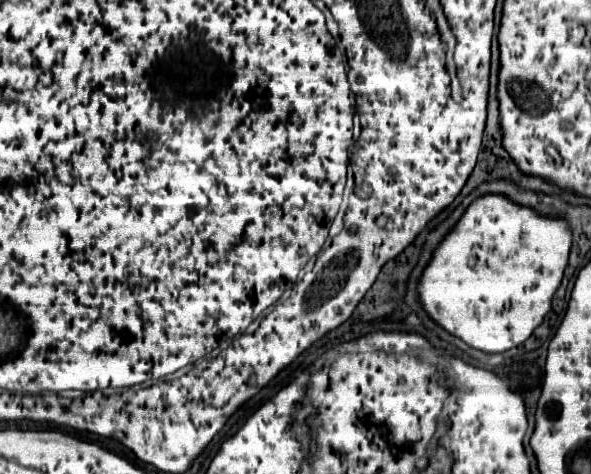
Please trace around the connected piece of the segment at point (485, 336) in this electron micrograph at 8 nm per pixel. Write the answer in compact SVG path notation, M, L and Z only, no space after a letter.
M483 196L479 198L477 202L473 202L465 216L459 220L457 228L441 242L441 246L435 250L433 254L433 260L429 262L429 266L425 268L423 276L421 276L421 282L419 282L419 300L423 304L423 308L427 310L427 314L437 322L441 324L447 332L459 336L465 344L469 344L471 348L475 350L481 350L481 352L487 352L487 354L497 354L497 352L505 352L513 346L519 346L523 344L531 334L533 330L543 322L543 318L551 312L551 298L555 294L555 290L559 288L561 284L561 278L563 278L563 272L565 272L565 266L567 266L567 256L569 256L569 250L571 250L571 230L569 226L565 224L565 220L557 220L557 218L543 218L541 214L537 212L531 212L531 208L523 208L523 206L517 206L513 204L511 200L507 200L505 196Z

